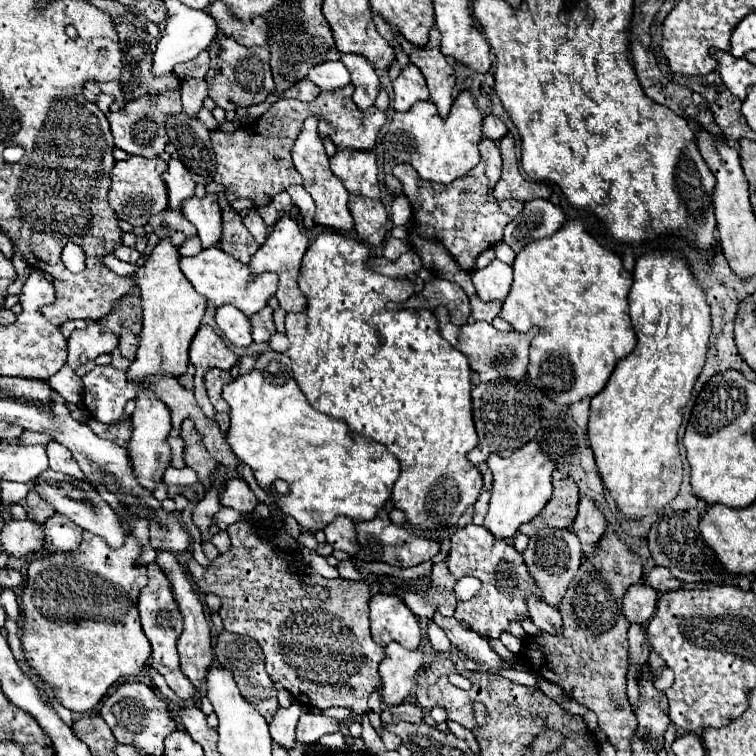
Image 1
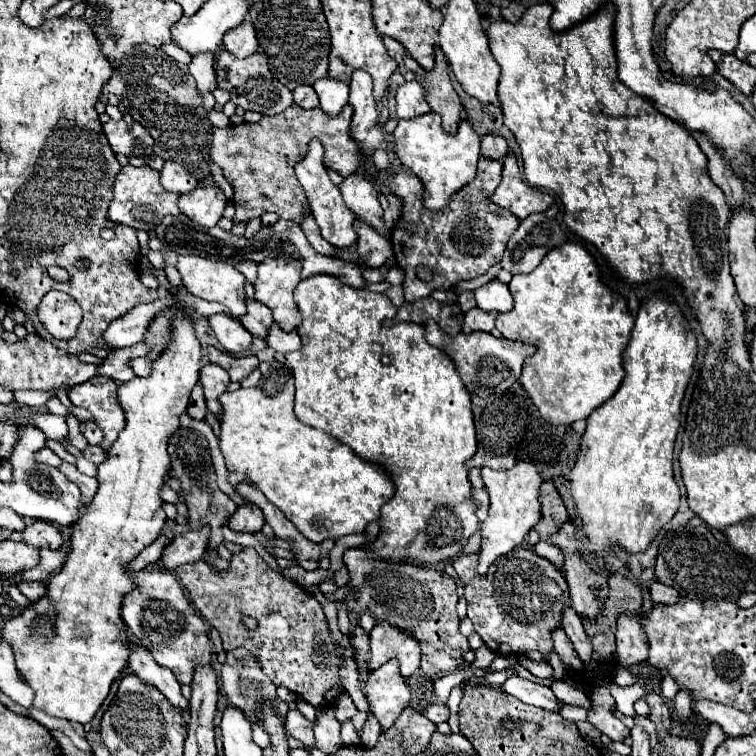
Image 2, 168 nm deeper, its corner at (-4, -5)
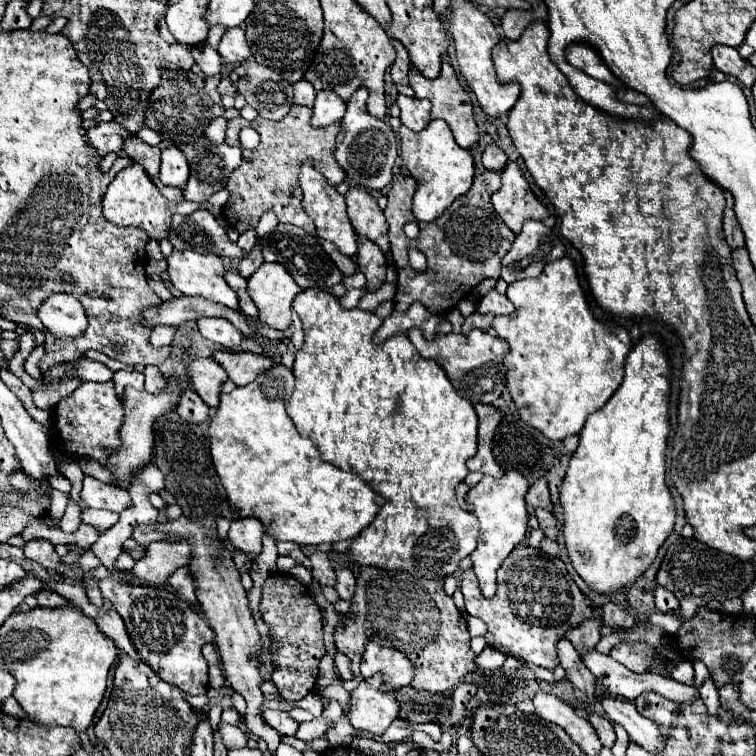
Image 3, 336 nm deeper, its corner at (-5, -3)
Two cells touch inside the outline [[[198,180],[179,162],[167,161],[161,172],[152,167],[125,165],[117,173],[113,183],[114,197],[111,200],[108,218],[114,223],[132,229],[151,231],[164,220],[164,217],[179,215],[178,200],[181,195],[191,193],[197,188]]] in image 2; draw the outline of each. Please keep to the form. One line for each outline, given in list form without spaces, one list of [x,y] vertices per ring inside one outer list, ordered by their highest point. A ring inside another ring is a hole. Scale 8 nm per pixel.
[[[175,161],[164,163],[160,172],[160,182],[166,191],[178,193],[180,196],[191,193],[198,185],[198,180],[183,165]]]
[[[125,165],[117,173],[113,183],[114,197],[111,200],[108,218],[114,223],[122,224],[132,229],[151,231],[164,220],[164,217],[179,215],[178,200],[180,195],[166,191],[160,182],[160,172],[152,167],[134,167]]]

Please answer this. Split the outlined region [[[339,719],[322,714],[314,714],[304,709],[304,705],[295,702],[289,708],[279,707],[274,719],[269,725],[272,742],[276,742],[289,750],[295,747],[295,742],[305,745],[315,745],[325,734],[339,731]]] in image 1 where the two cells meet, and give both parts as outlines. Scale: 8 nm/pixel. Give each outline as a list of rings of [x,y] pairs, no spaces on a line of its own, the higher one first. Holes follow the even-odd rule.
[[[297,702],[290,705],[289,708],[279,707],[279,711],[269,725],[272,742],[276,742],[285,750],[295,747],[296,724],[304,711],[304,705]]]
[[[305,710],[296,724],[297,742],[305,745],[315,745],[325,734],[339,731],[339,719],[334,719],[322,714],[314,714]]]

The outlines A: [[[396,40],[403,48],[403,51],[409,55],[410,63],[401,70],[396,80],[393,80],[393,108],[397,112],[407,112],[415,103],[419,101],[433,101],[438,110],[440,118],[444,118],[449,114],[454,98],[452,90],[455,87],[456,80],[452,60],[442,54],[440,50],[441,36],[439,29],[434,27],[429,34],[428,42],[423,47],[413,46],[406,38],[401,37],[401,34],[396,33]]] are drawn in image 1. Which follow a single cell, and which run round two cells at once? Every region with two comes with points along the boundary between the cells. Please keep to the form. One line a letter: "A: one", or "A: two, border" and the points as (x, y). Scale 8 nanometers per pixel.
A: two, border (409, 63), (412, 63), (422, 74), (430, 99)

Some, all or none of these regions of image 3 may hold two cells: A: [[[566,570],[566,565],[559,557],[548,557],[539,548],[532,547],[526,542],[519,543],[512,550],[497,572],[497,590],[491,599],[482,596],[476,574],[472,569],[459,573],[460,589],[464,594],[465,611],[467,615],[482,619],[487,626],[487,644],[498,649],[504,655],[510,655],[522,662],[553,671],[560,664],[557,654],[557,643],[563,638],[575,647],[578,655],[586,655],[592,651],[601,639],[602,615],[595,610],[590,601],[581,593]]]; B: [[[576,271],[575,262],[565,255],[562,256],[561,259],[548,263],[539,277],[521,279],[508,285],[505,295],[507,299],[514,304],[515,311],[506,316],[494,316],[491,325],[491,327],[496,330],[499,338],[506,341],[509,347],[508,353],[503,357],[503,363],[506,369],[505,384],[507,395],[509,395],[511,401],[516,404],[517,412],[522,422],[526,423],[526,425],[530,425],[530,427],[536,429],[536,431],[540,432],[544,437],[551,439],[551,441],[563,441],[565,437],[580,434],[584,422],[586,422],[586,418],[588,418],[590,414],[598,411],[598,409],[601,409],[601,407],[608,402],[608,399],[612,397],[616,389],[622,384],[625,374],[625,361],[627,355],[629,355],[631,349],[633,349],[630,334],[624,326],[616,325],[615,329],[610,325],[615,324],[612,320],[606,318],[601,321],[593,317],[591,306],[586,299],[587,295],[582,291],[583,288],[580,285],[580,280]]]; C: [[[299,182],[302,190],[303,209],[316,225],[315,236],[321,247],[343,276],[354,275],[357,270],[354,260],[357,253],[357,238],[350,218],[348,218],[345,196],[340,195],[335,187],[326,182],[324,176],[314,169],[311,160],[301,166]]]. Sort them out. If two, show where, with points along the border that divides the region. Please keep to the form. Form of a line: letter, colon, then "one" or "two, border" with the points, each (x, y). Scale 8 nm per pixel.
A: two, border (601, 621), (599, 619), (587, 619), (576, 627), (569, 629), (563, 637)
B: one
C: two, border (318, 239), (322, 238), (330, 241), (343, 254), (349, 255), (353, 259)

